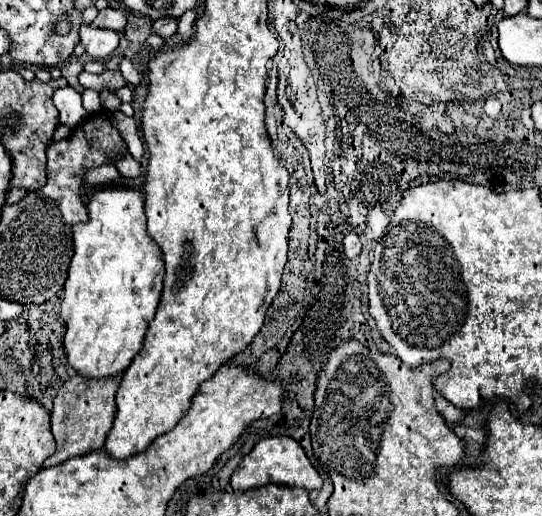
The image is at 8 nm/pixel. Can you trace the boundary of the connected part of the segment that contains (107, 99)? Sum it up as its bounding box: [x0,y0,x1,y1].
[102,87,122,111]

